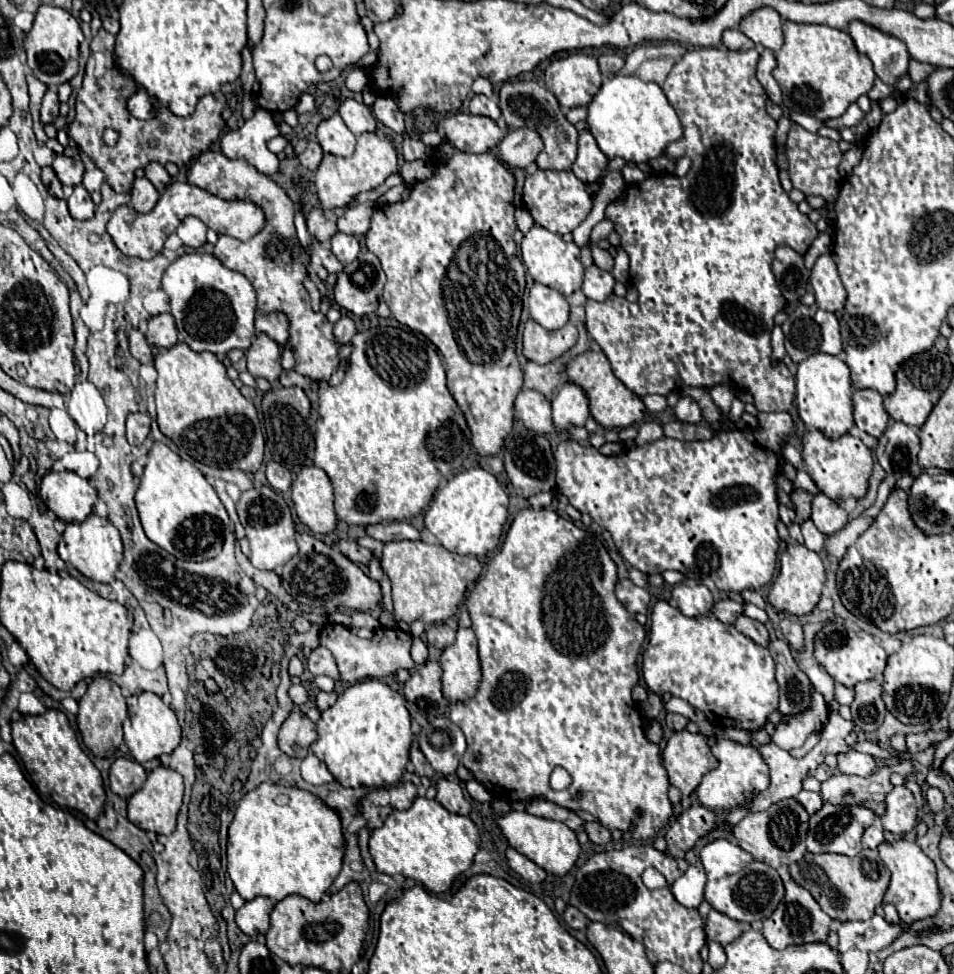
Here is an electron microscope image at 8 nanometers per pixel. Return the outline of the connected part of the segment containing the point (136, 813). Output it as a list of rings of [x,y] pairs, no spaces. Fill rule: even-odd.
[[[157,767],[149,773],[143,789],[137,791],[135,795],[131,795],[131,799],[129,799],[129,821],[143,831],[171,835],[175,831],[181,801],[183,801],[183,777],[177,771],[171,771],[167,767]]]

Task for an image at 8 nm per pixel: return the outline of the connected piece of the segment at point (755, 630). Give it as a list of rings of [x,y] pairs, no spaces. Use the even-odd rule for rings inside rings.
[[[739,615],[739,617],[737,617],[737,621],[735,621],[735,629],[737,629],[737,631],[741,631],[743,635],[751,637],[755,643],[759,643],[759,645],[767,647],[769,633],[767,633],[767,629],[765,629],[765,625],[763,625],[763,623],[759,623],[759,621],[751,619],[751,617]]]

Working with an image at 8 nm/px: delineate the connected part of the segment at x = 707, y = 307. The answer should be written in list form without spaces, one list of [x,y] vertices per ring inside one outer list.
[[[707,47],[707,49],[693,49],[687,51],[683,55],[683,59],[679,63],[675,63],[675,67],[671,69],[669,77],[663,83],[663,91],[671,103],[671,107],[677,111],[681,123],[683,123],[683,139],[679,139],[679,143],[668,145],[665,150],[665,156],[668,158],[680,158],[687,156],[693,165],[689,169],[689,173],[685,177],[675,177],[675,175],[657,175],[651,177],[651,209],[635,209],[635,225],[625,225],[625,199],[635,199],[641,197],[641,201],[647,201],[647,179],[641,183],[629,183],[625,187],[625,193],[621,193],[621,197],[617,201],[613,201],[607,211],[605,211],[605,219],[613,221],[615,231],[619,231],[621,237],[621,247],[627,251],[629,259],[631,259],[631,279],[633,285],[639,293],[637,303],[629,303],[623,297],[607,297],[605,301],[587,301],[585,309],[587,309],[587,319],[585,319],[585,327],[589,331],[589,337],[593,341],[599,343],[599,347],[603,349],[603,353],[607,355],[613,373],[639,397],[649,395],[649,393],[659,393],[659,395],[667,395],[669,391],[679,389],[679,385],[691,385],[691,387],[713,387],[713,385],[729,385],[733,389],[745,389],[753,395],[753,405],[757,407],[757,411],[789,411],[793,407],[793,397],[795,397],[795,379],[791,375],[791,371],[787,369],[787,365],[783,361],[777,361],[777,365],[773,365],[773,349],[771,349],[771,331],[775,327],[773,317],[787,305],[787,301],[783,299],[777,283],[773,281],[773,273],[771,273],[771,261],[773,261],[773,251],[779,245],[787,245],[793,248],[801,255],[807,253],[809,245],[813,243],[813,239],[819,235],[817,227],[809,221],[807,215],[799,213],[797,205],[789,199],[789,195],[783,191],[779,177],[777,177],[777,165],[775,165],[775,157],[777,157],[777,149],[775,149],[775,119],[771,119],[765,111],[767,105],[767,95],[763,91],[763,87],[759,89],[759,81],[755,77],[755,67],[759,61],[759,53],[755,49],[739,53],[739,51],[731,51],[727,47]]]

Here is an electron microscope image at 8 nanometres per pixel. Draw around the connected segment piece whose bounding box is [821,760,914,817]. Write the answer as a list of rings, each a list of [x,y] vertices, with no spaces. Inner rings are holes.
[[[903,760],[877,769],[869,777],[835,773],[831,779],[821,783],[821,787],[825,787],[823,801],[829,801],[833,805],[861,805],[871,809],[877,817],[881,817],[885,813],[885,797],[893,789],[889,781],[891,766],[893,766],[893,773],[902,776],[908,776],[914,771],[910,760]],[[896,764],[899,764],[899,768],[895,766]]]

